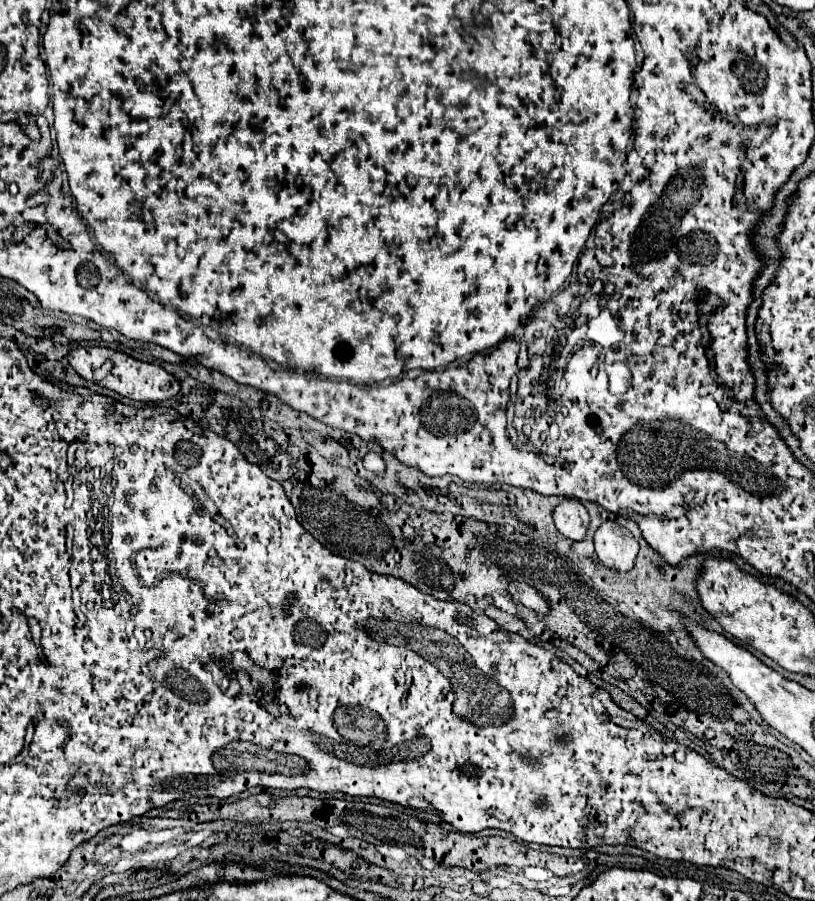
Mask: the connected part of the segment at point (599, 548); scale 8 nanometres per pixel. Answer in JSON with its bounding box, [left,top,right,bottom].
[594,522,639,573]

